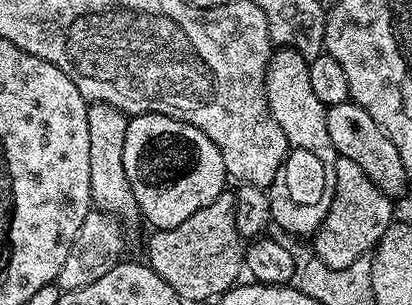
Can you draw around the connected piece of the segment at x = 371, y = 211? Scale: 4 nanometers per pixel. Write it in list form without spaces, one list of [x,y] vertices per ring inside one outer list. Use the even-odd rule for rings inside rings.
[[[348,159],[348,203],[330,205],[328,215],[324,218],[324,224],[320,226],[314,236],[315,254],[330,269],[346,269],[346,265],[354,265],[354,261],[358,261],[358,257],[369,254],[375,248],[376,242],[386,233],[386,229],[392,226],[394,222],[392,203],[393,200],[384,195],[382,189],[378,189],[378,185],[374,185],[374,181],[370,181],[370,177],[366,177],[366,173],[362,173],[362,169],[358,169],[358,165],[354,161]]]

